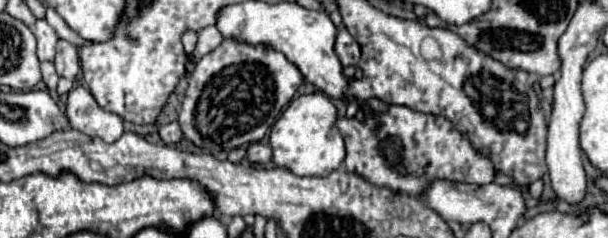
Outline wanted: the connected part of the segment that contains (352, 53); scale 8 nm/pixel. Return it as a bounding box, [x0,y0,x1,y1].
[334,28,360,66]

